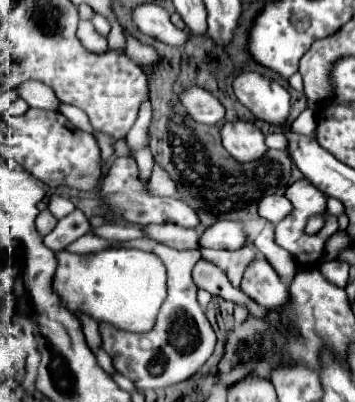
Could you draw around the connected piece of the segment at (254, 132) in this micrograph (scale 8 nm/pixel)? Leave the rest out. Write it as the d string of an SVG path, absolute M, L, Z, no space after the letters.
M243 121L225 123L225 127L221 129L221 137L223 137L223 147L237 161L243 163L257 161L269 151L269 147L265 145L263 131L253 123L243 123Z

